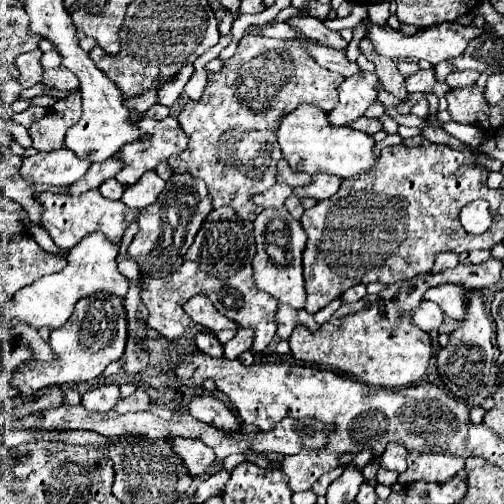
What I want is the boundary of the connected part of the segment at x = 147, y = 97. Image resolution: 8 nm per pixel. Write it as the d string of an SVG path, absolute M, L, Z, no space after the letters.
M151 88L151 90L147 90L147 92L141 92L139 96L125 100L123 104L125 104L125 108L129 108L129 110L139 110L141 114L145 114L147 108L151 108L153 104L157 104L157 88Z

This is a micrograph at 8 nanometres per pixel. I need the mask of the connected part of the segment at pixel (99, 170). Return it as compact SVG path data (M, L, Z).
M111 156L105 162L91 164L91 168L85 172L85 176L69 186L69 194L83 194L83 192L87 192L91 188L99 188L99 184L103 184L105 180L115 178L115 174L121 168L123 168L123 162L119 158L115 158L115 156Z

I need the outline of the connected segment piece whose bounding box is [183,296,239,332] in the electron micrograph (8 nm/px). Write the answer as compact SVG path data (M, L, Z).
M193 296L191 300L187 300L183 310L191 316L193 322L201 324L205 330L211 330L211 332L237 330L239 328L235 324L235 320L229 320L227 316L219 314L217 308L211 304L211 300L207 300L207 296Z

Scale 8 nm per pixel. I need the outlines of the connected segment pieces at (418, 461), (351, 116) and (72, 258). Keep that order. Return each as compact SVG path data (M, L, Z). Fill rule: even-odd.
M411 452L407 456L407 464L409 468L403 474L399 474L401 484L409 484L417 480L443 484L453 476L457 476L457 472L465 466L465 460L459 456L447 456L447 454Z
M359 72L345 78L339 84L339 102L331 112L327 112L327 120L335 126L347 126L363 116L369 104L377 102L377 82L377 74L369 72Z
M101 232L87 234L75 248L69 250L67 266L57 274L47 274L33 284L21 288L15 298L9 302L7 316L19 322L27 322L35 328L47 326L49 330L59 328L63 322L69 320L73 306L79 298L89 296L91 292L111 292L125 298L129 290L129 282L123 274L119 274L115 256L119 252L119 244L109 242Z

